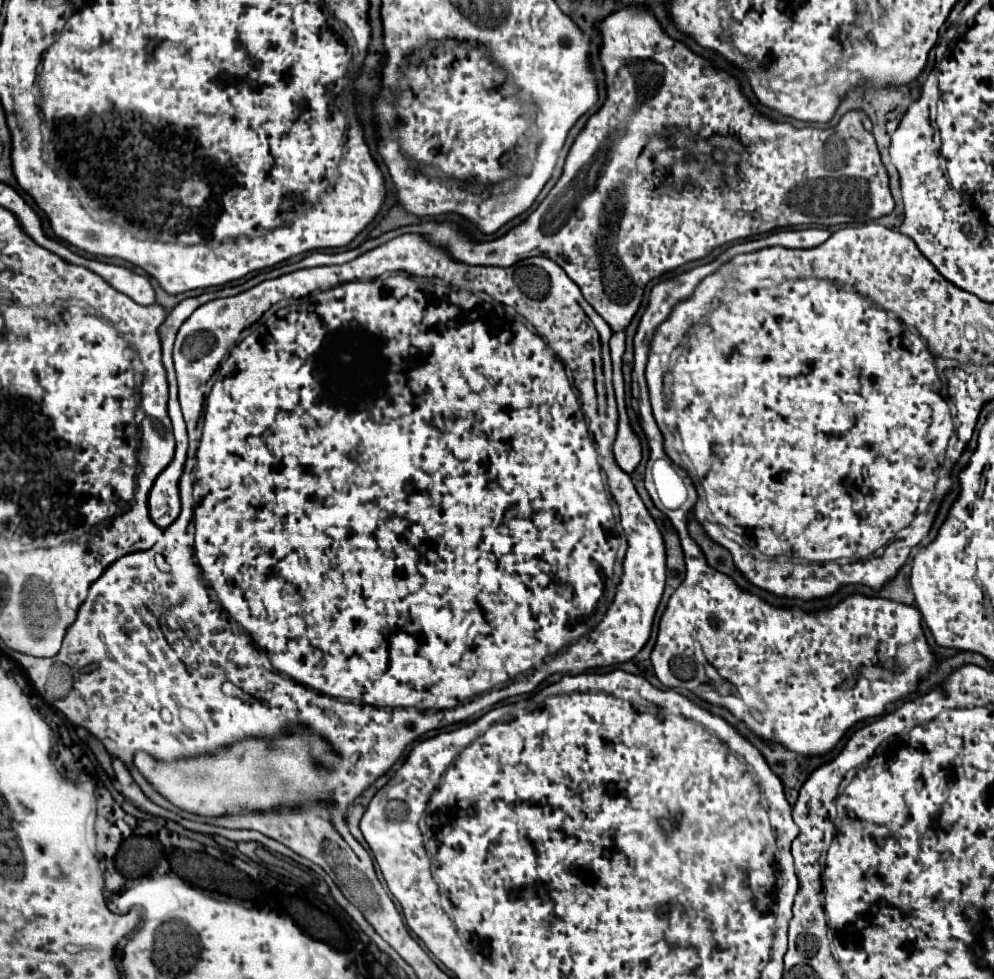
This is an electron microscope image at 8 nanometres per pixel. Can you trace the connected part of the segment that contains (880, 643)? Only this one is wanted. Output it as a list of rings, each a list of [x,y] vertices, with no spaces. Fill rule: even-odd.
[[[818,227],[798,229],[798,231],[778,231],[774,235],[768,235],[768,237],[756,239],[756,241],[732,245],[728,251],[724,251],[712,263],[702,265],[702,267],[694,267],[692,271],[682,273],[676,279],[660,281],[650,293],[648,309],[642,315],[642,321],[640,321],[636,337],[634,337],[634,371],[632,371],[632,397],[634,397],[632,407],[636,409],[636,413],[640,417],[640,423],[644,427],[644,433],[646,433],[646,439],[650,445],[650,461],[646,465],[646,491],[650,493],[654,505],[664,515],[668,515],[672,525],[678,529],[680,543],[682,543],[684,557],[686,557],[686,577],[680,583],[680,587],[672,593],[672,597],[666,605],[666,611],[660,619],[658,639],[656,639],[654,651],[650,655],[652,665],[654,665],[654,673],[664,687],[688,689],[688,691],[696,693],[700,699],[704,699],[706,703],[710,703],[714,707],[728,709],[736,719],[746,723],[746,727],[754,735],[758,735],[766,741],[776,741],[776,743],[784,745],[788,751],[802,755],[802,757],[822,757],[822,755],[830,753],[854,723],[858,723],[866,717],[884,715],[888,703],[894,703],[900,697],[906,697],[912,691],[916,691],[918,685],[936,669],[938,657],[924,637],[922,613],[918,611],[916,605],[896,603],[890,599],[880,599],[880,597],[868,597],[864,593],[848,595],[834,607],[824,607],[824,609],[810,611],[810,613],[800,609],[800,607],[776,607],[776,605],[770,605],[768,601],[764,601],[760,595],[744,591],[732,577],[710,567],[702,549],[688,533],[686,521],[688,521],[688,515],[692,513],[690,499],[698,499],[698,493],[694,491],[696,487],[690,481],[690,477],[688,477],[688,487],[690,487],[688,501],[680,509],[670,511],[670,509],[662,507],[662,503],[656,495],[656,487],[652,481],[652,465],[656,459],[666,457],[666,453],[664,453],[664,437],[662,437],[662,433],[654,421],[654,415],[652,415],[650,393],[646,387],[644,369],[646,369],[646,355],[650,353],[650,335],[654,335],[654,331],[658,329],[658,323],[664,323],[664,319],[668,319],[668,315],[676,307],[676,303],[680,303],[682,299],[688,299],[694,293],[694,289],[698,287],[698,283],[704,277],[712,275],[712,271],[718,271],[724,263],[728,263],[732,257],[736,257],[740,253],[752,253],[752,251],[758,251],[764,247],[774,247],[774,245],[782,245],[788,249],[810,249],[810,247],[822,245],[828,237],[830,237],[830,231],[818,229]],[[704,659],[710,661],[714,667],[718,667],[718,671],[722,675],[722,695],[718,693],[716,687],[712,687],[712,681],[706,673]],[[706,683],[710,685],[710,693],[702,691],[704,689],[702,685],[706,685]]]

